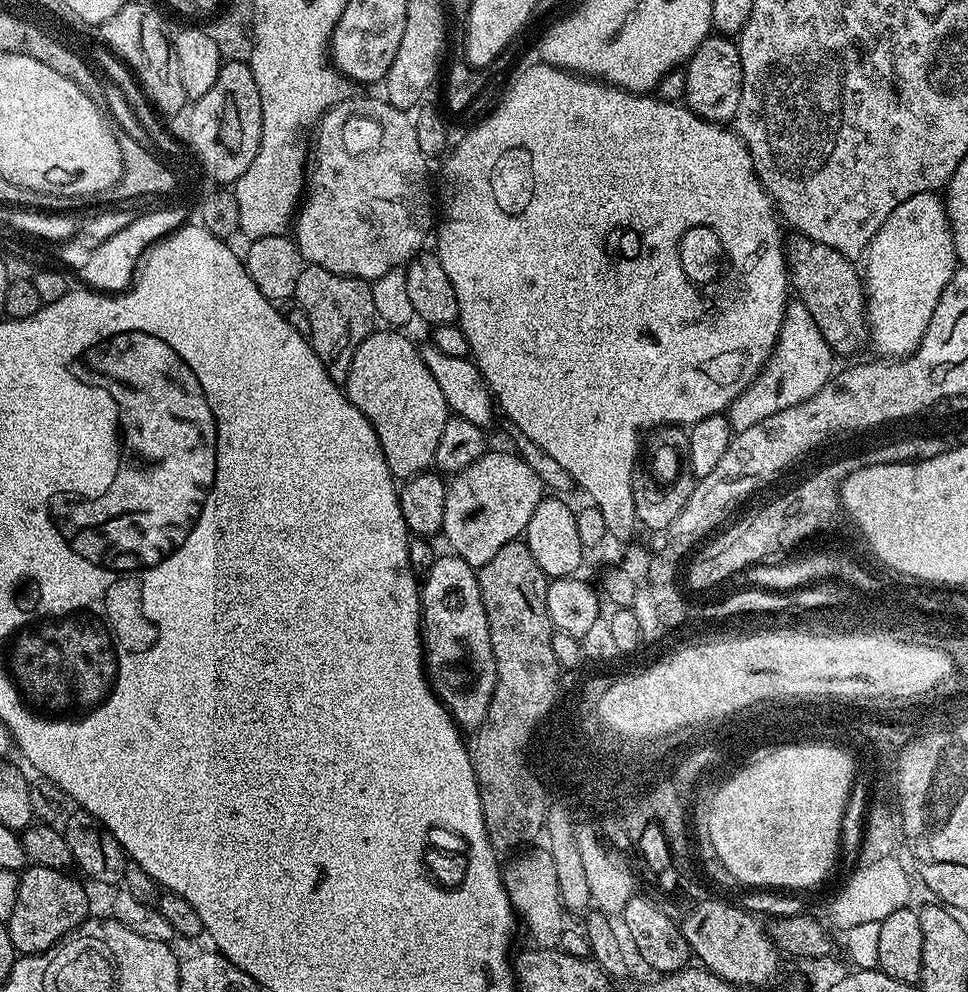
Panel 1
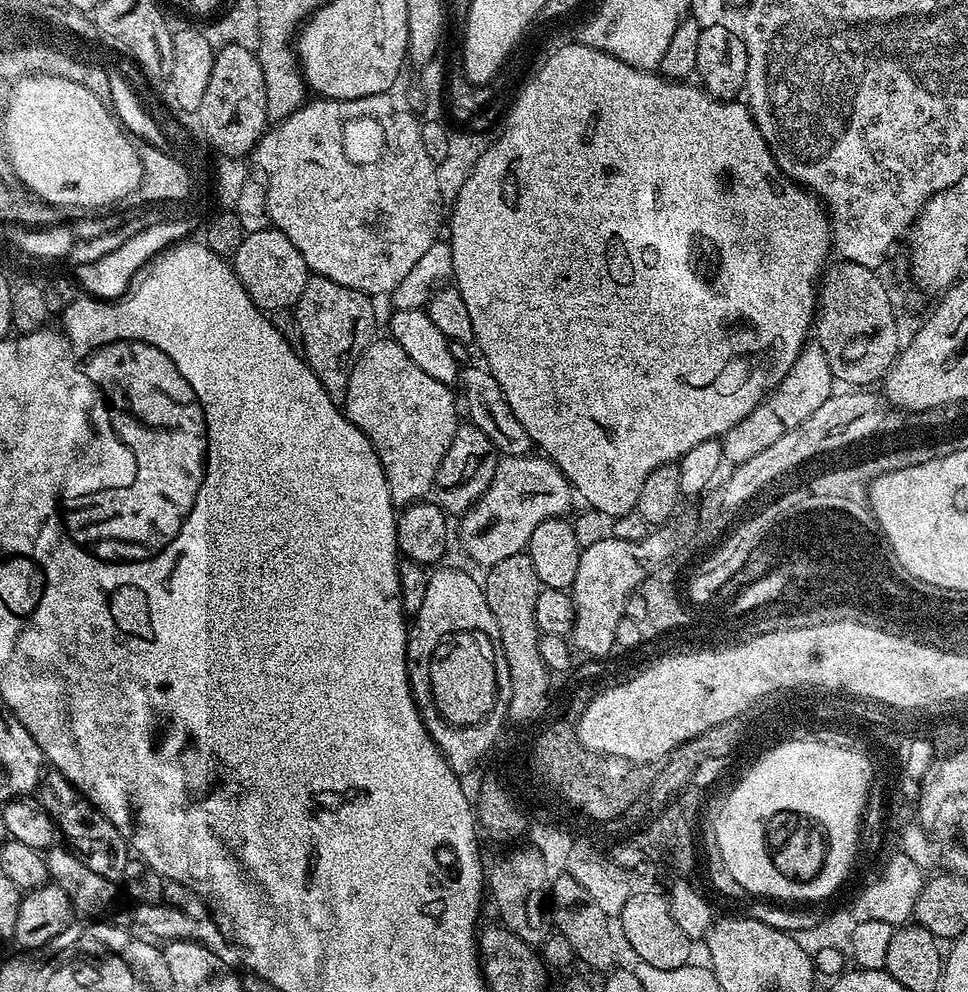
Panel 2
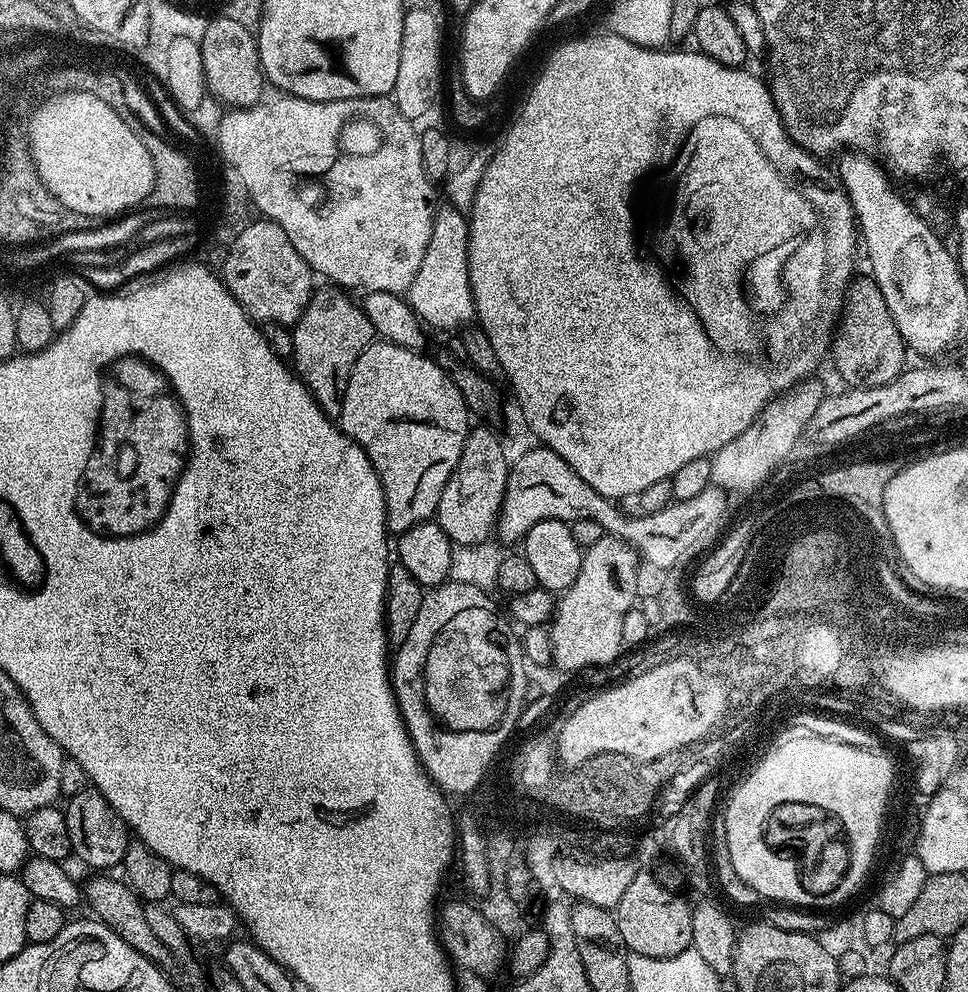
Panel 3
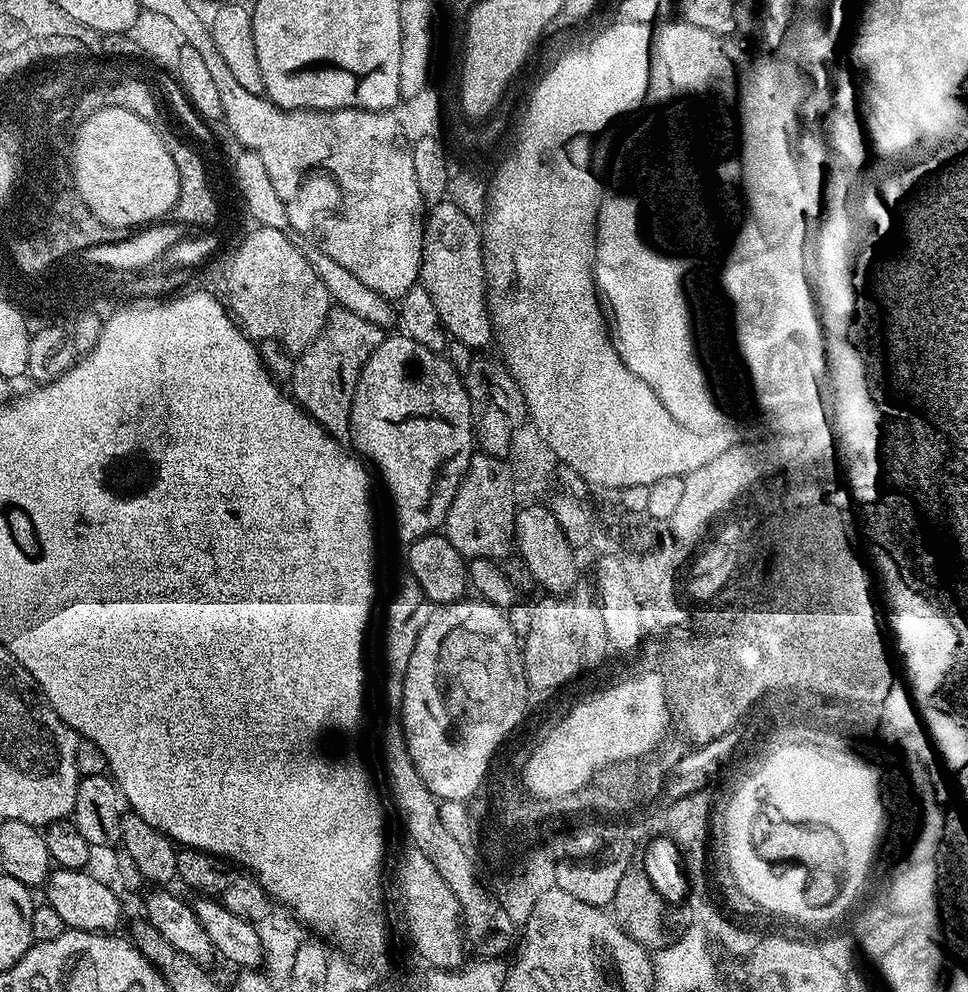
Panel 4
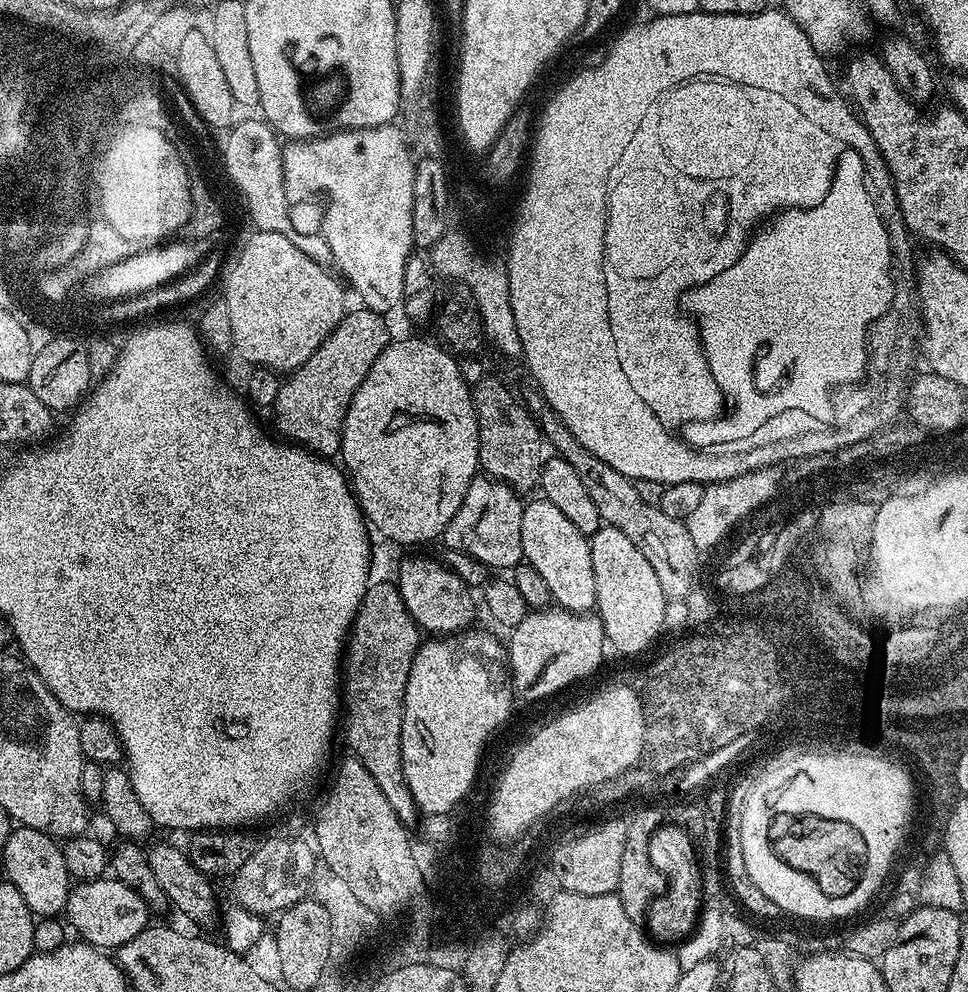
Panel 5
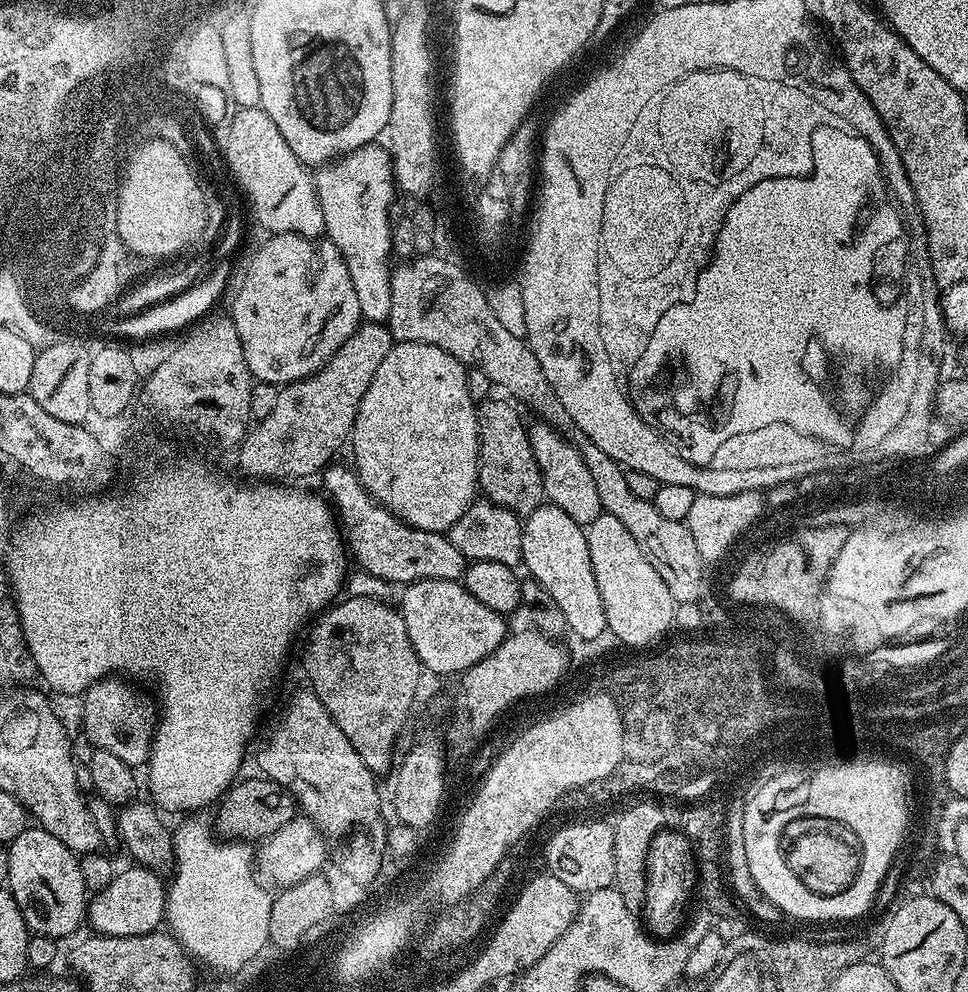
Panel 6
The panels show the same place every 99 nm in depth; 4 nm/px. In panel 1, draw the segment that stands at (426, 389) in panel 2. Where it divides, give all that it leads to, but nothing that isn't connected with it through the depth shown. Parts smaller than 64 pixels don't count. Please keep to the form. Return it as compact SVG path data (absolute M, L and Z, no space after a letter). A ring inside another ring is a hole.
M373 330L358 350L354 350L348 378L342 387L350 402L354 402L354 406L366 414L370 426L374 426L386 466L397 481L403 482L433 467L438 438L442 438L450 409L438 382L434 382L434 374L430 374L420 356L420 348L412 345L403 331L380 331Z

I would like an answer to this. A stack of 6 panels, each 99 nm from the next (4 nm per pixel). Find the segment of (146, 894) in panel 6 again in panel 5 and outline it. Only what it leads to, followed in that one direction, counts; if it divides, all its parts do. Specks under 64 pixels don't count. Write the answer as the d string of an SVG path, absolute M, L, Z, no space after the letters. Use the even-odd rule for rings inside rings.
M115 878L77 883L68 894L64 912L68 916L70 928L72 923L73 930L80 935L77 937L83 943L92 944L101 950L121 948L150 924L150 909L146 901L133 888Z

